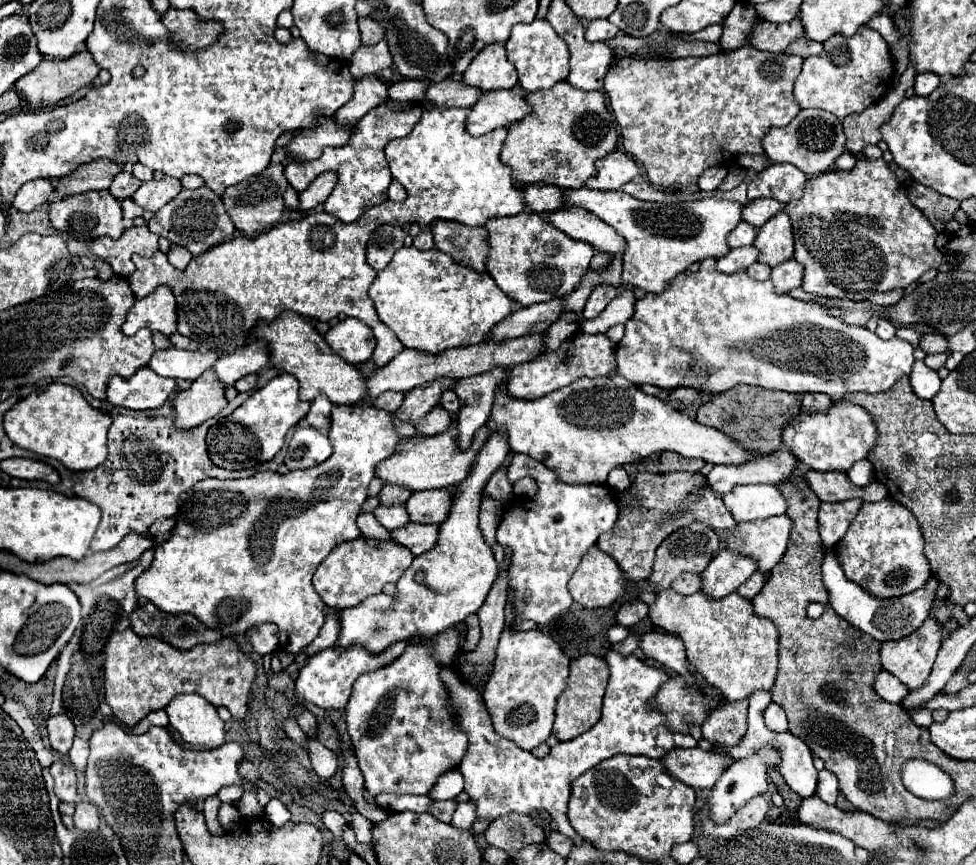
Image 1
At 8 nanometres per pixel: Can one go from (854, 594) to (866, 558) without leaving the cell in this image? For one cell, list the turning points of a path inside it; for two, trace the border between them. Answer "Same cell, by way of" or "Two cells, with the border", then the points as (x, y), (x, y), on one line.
Two cells, with the border (832, 549), (836, 552), (845, 576), (859, 584), (861, 588), (870, 592), (874, 597), (896, 598), (913, 592)

